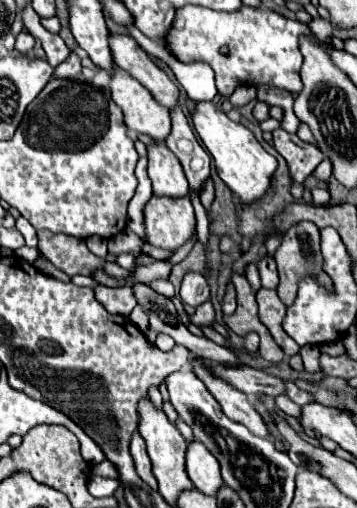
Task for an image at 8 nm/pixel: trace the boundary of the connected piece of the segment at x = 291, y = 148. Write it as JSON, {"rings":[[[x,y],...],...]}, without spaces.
{"rings":[[[284,129],[272,131],[272,145],[288,161],[292,181],[296,183],[302,183],[316,169],[316,165],[324,159],[318,147],[304,143],[302,139],[298,139],[298,135],[286,133]]]}

